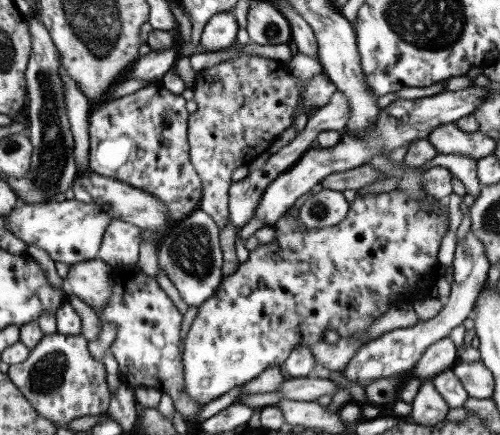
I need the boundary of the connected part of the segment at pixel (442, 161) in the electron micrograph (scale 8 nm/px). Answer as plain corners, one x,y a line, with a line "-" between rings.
437,154
430,161
425,161
422,165
414,168
424,172
434,166
445,167
456,179
459,179
465,188
464,195
472,195
474,198
478,196
480,183
476,178
476,160
474,158
468,158
462,154

